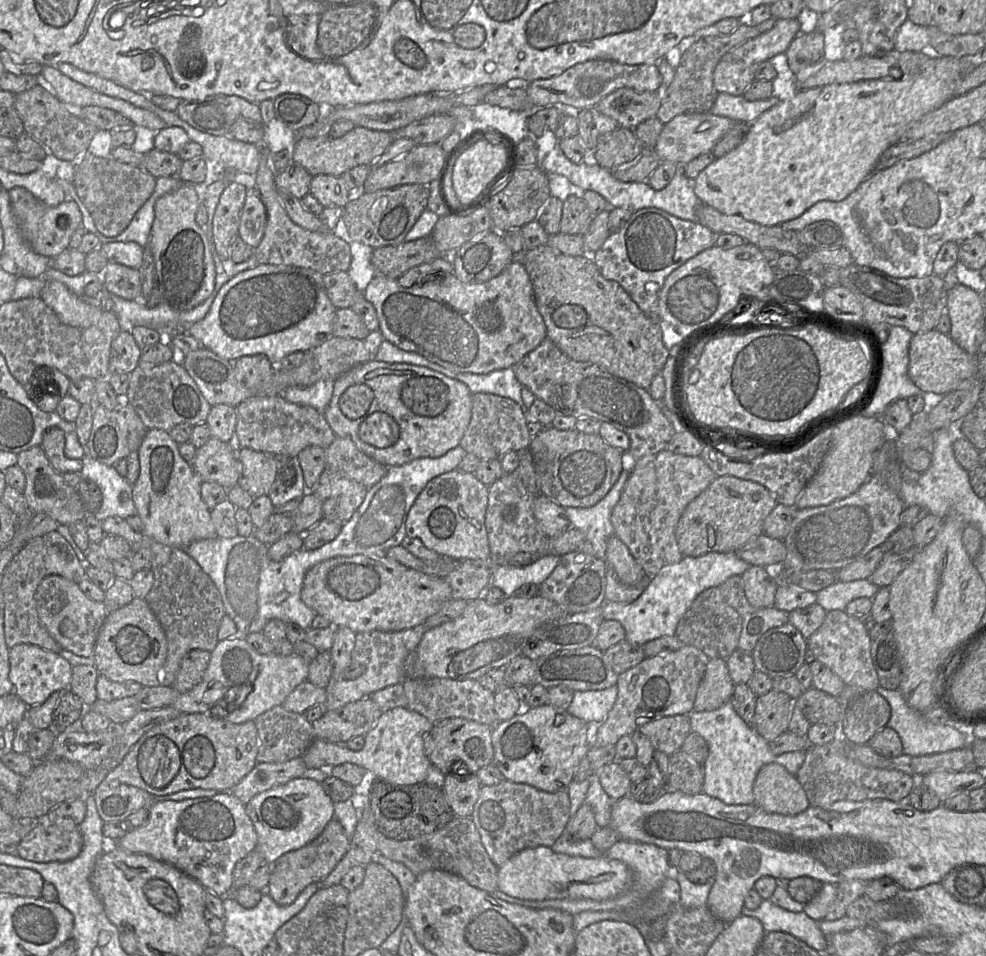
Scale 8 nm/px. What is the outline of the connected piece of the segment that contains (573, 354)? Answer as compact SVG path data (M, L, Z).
M542 245L524 250L522 263L531 280L534 299L546 326L547 339L575 361L593 363L613 376L643 389L649 388L669 355L663 342L664 324L659 319L649 318L620 284L604 278L590 255L565 255L548 245Z

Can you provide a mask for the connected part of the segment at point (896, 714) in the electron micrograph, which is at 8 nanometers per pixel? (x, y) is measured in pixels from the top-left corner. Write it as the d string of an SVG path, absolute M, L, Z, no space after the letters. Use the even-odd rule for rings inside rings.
M879 686L876 692L879 693L890 706L891 716L886 726L895 730L899 735L904 754L909 756L924 756L965 747L966 737L963 733L950 725L929 722L923 713L908 706L902 693L898 689L888 690Z

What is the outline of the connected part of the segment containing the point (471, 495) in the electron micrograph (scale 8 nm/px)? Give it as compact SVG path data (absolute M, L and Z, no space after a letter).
M453 470L431 479L416 498L405 521L408 537L419 539L426 548L455 560L480 560L491 556L485 514L489 488L473 473Z

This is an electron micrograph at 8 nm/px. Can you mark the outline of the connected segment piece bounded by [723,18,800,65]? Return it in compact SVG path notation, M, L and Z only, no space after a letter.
M797 18L777 19L770 30L737 46L723 57L726 60L758 65L785 52L799 32L800 24Z

